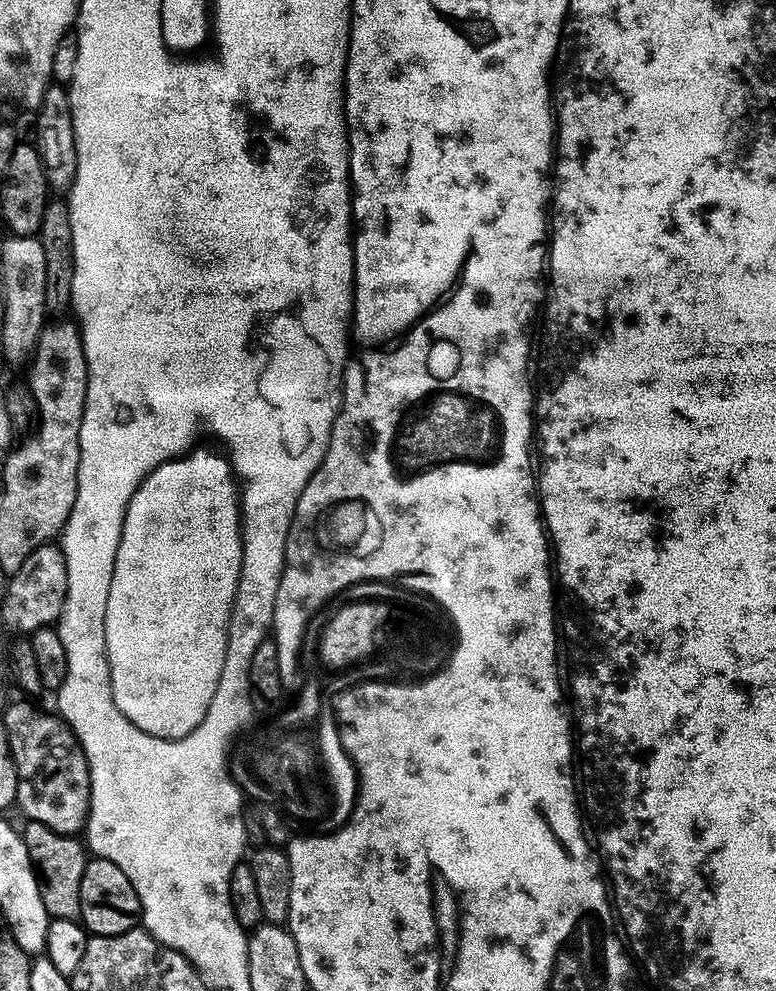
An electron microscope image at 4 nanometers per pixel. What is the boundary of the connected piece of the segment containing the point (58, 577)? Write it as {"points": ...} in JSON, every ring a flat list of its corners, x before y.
{"points":[[49,542,30,554,20,570,9,579,8,592,2,602,2,616,10,624,25,632,55,623,64,604,66,592,66,564,63,549]]}

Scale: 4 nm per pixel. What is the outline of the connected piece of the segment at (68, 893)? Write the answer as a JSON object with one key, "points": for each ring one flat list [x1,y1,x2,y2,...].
{"points":[[28,820,25,825,25,828,22,828,24,845,30,854,36,879,40,882,42,902,49,917,53,920,77,919,80,914,82,870,86,863,85,845,81,841,79,844,76,836,64,836,60,832,50,830,50,826,42,826,42,822,37,820]]}

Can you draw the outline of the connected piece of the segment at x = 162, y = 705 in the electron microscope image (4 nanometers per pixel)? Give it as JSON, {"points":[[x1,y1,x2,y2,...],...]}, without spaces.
{"points":[[189,451,175,460,161,462,136,486,136,492,128,500,126,518,122,521,120,545,112,558,110,594,104,596,104,651,108,655,114,706,118,706,118,710,122,710,122,714,126,714,126,718,138,726,138,730,163,740,186,738,186,734,193,732,202,718,206,718,206,710,210,710,210,698,214,698,214,690,218,690,218,678,222,678,222,666,226,662,226,650,230,643,228,618,232,613,236,583,240,577,242,546,246,543,242,535,238,480,231,463,223,455,220,457,212,452,196,451]]}

